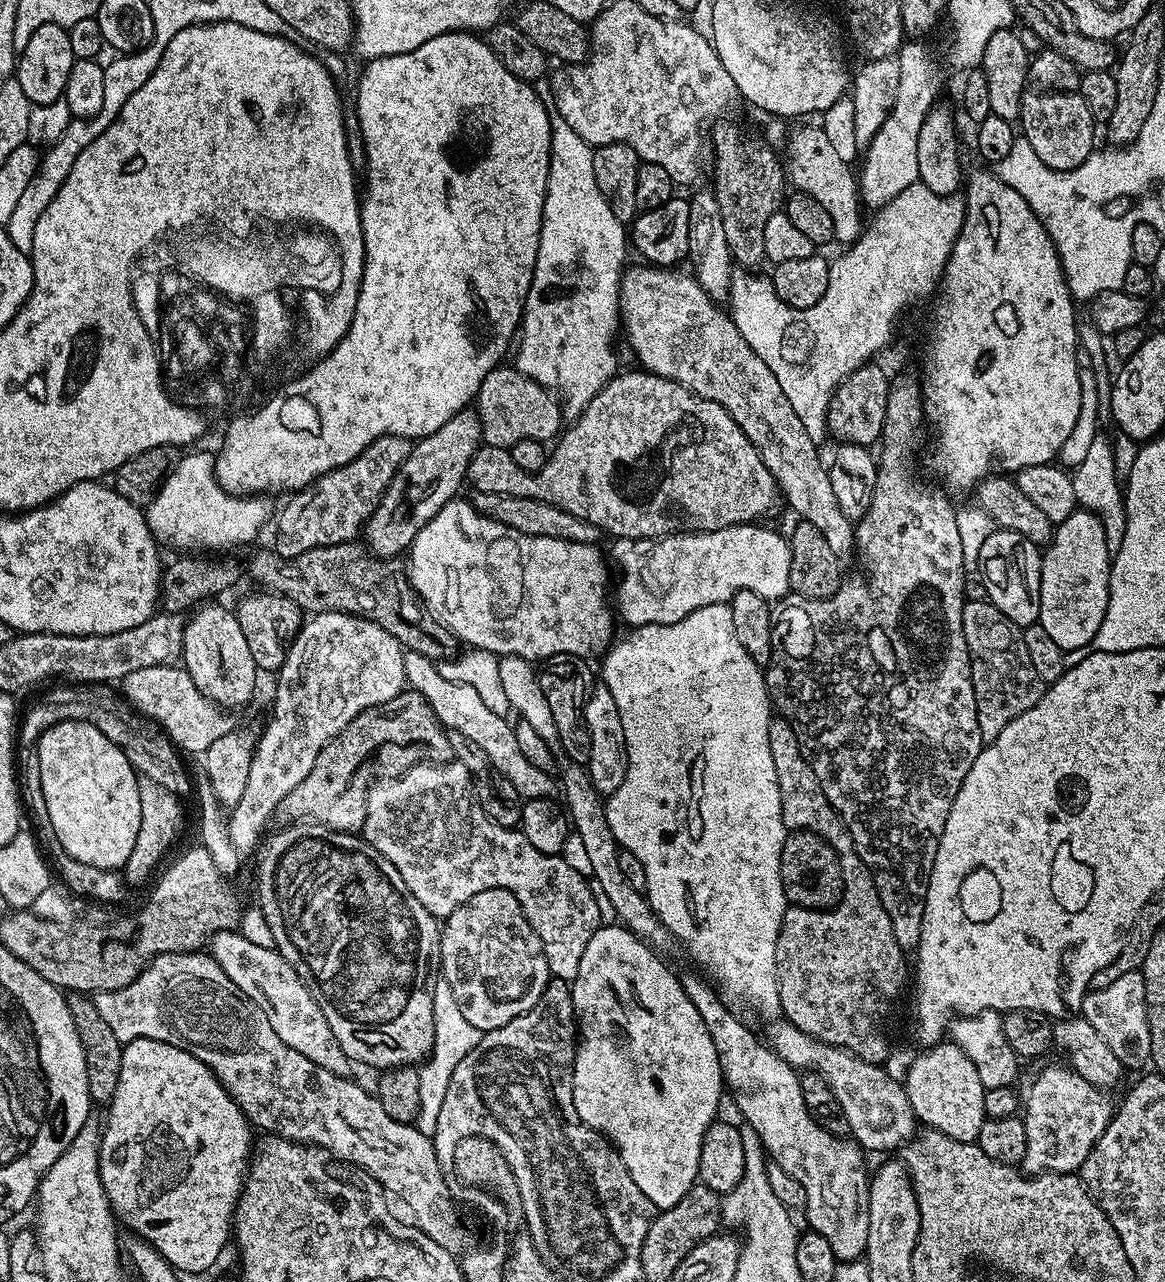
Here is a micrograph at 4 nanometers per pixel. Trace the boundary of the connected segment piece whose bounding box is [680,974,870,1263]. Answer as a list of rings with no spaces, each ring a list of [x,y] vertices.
[[[686,974],[680,976],[680,984],[686,990],[686,994],[690,998],[690,1002],[694,1002],[694,1010],[698,1010],[698,1014],[702,1014],[702,1022],[706,1022],[706,1030],[710,1030],[710,1042],[714,1042],[714,1050],[718,1050],[718,1062],[720,1063],[720,1069],[724,1075],[724,1082],[727,1091],[732,1092],[732,1100],[736,1103],[736,1108],[738,1111],[744,1115],[743,1123],[749,1128],[753,1128],[758,1134],[760,1143],[764,1145],[765,1153],[770,1154],[771,1159],[778,1166],[782,1166],[782,1170],[786,1170],[786,1174],[790,1174],[790,1178],[794,1178],[802,1186],[802,1190],[806,1190],[806,1210],[807,1210],[807,1220],[809,1229],[818,1234],[822,1234],[826,1238],[826,1242],[830,1244],[830,1248],[834,1251],[837,1261],[840,1262],[852,1262],[859,1261],[867,1251],[868,1240],[869,1240],[869,1212],[868,1212],[868,1186],[870,1183],[870,1168],[864,1165],[864,1157],[866,1157],[866,1152],[861,1148],[854,1139],[845,1138],[842,1136],[836,1136],[833,1132],[827,1132],[821,1124],[819,1124],[810,1114],[810,1110],[806,1106],[806,1098],[804,1097],[804,1091],[800,1085],[800,1076],[798,1075],[797,1069],[791,1067],[787,1064],[782,1057],[773,1052],[767,1043],[761,1037],[756,1037],[726,1005],[720,1001],[721,993],[717,991],[715,987],[707,979],[703,980],[700,976],[686,976]]]

